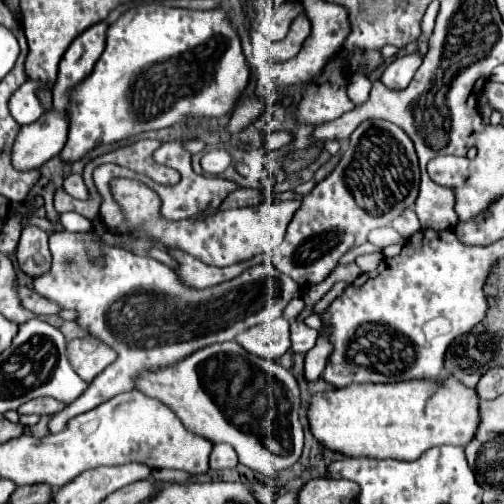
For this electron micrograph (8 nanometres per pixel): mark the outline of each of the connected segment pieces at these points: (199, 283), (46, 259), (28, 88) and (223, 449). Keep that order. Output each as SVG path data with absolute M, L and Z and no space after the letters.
M170 251L172 257L178 259L180 267L176 269L176 273L180 275L180 279L190 285L190 287L196 287L196 289L204 289L204 287L212 287L212 285L218 285L222 281L228 281L232 277L237 277L238 273L243 273L242 262L240 265L231 265L228 267L212 267L210 265L204 265L200 263L198 259L186 255L186 253L180 253L180 251Z
M24 227L16 249L16 259L20 271L32 279L50 271L52 255L48 249L48 233L38 227Z
M28 81L16 91L16 95L12 95L10 113L14 115L14 119L20 125L34 123L44 115L44 107L36 97L36 89L40 89L40 87L50 87L50 85L44 85L38 81Z
M226 443L214 445L212 455L210 455L210 469L214 469L214 471L234 469L236 465L238 465L238 457L236 457L234 447L230 447L230 445L226 445Z

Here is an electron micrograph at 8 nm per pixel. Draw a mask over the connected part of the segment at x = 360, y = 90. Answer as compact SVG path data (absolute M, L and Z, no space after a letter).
M354 75L350 85L348 85L348 97L358 105L358 103L364 103L368 99L368 93L370 93L370 79L366 75Z

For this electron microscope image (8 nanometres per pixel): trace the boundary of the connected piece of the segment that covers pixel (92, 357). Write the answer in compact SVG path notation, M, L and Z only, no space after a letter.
M82 337L82 339L72 339L68 343L68 361L72 369L86 381L90 383L96 375L100 375L114 359L114 351L100 343L94 337Z

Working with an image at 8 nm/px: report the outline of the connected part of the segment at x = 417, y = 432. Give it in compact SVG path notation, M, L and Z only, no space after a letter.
M450 377L446 383L436 381L402 381L386 385L348 385L342 389L330 389L310 397L308 425L314 439L334 451L348 457L372 457L372 459L400 459L416 461L424 451L438 445L466 447L478 429L478 395L474 389L462 385Z

